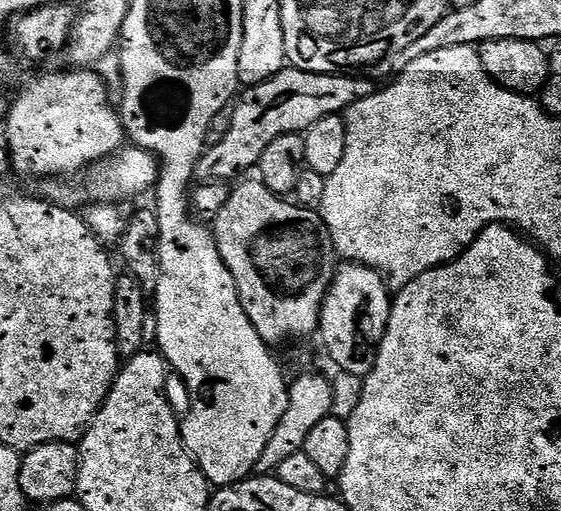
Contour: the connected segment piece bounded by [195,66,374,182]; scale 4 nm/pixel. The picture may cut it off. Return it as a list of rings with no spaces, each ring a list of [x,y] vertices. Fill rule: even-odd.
[[[285,66],[281,72],[274,74],[274,78],[251,85],[245,91],[248,93],[235,101],[230,130],[226,131],[218,146],[205,147],[196,164],[195,179],[200,182],[235,181],[240,168],[255,169],[259,165],[262,154],[266,154],[266,146],[279,136],[291,132],[302,134],[322,118],[343,114],[350,105],[366,98],[372,91],[374,84],[364,74],[318,74]]]

